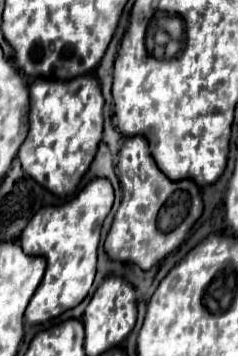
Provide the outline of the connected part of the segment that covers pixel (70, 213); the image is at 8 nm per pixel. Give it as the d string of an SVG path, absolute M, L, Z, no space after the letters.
M93 179L73 201L59 207L47 207L29 221L29 225L21 233L19 245L27 255L43 257L47 261L47 271L27 307L27 323L37 325L55 319L61 313L77 307L89 295L95 277L99 231L111 207L111 183L107 179Z

